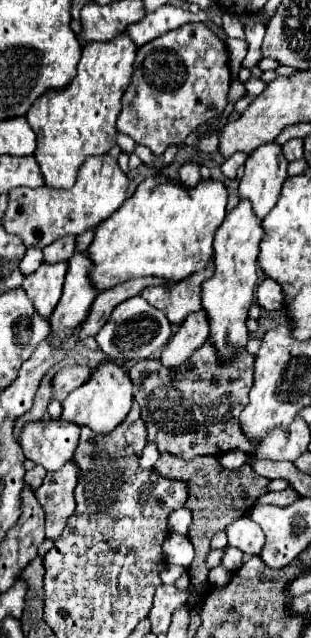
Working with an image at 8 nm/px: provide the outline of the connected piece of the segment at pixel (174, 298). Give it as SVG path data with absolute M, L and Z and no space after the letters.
M212 267L202 269L186 277L184 281L172 285L170 289L166 287L146 287L140 295L168 317L170 323L180 325L184 317L192 311L200 311L200 285L204 279L212 275Z

